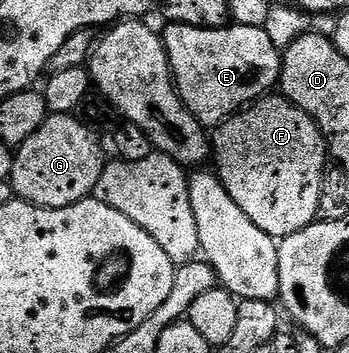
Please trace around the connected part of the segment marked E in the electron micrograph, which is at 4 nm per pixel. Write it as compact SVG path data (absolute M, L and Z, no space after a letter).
M171 23L166 26L167 30L162 30L161 36L163 39L163 46L167 48L167 58L171 64L171 75L175 83L176 89L179 91L179 98L185 103L188 111L195 114L195 118L199 120L204 127L218 127L224 121L235 116L236 113L248 108L252 103L268 96L272 92L271 89L280 84L283 75L283 58L281 51L273 43L273 39L269 39L269 35L264 29L257 27L245 27L244 25L232 24L230 27L221 29L203 29L200 25L180 25L178 23Z

